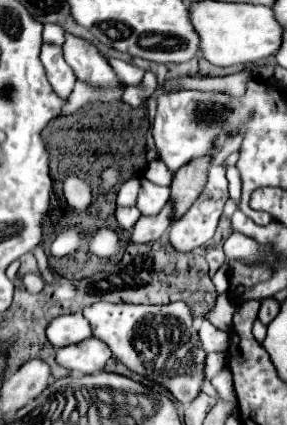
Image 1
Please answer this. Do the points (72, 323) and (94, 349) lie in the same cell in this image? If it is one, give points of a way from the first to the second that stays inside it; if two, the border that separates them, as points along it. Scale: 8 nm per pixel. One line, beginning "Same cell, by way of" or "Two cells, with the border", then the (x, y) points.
Two cells, with the border (56, 349), (64, 348), (65, 346), (70, 346), (73, 344), (78, 344), (79, 342), (84, 342), (85, 340), (88, 340), (89, 338), (93, 337)

